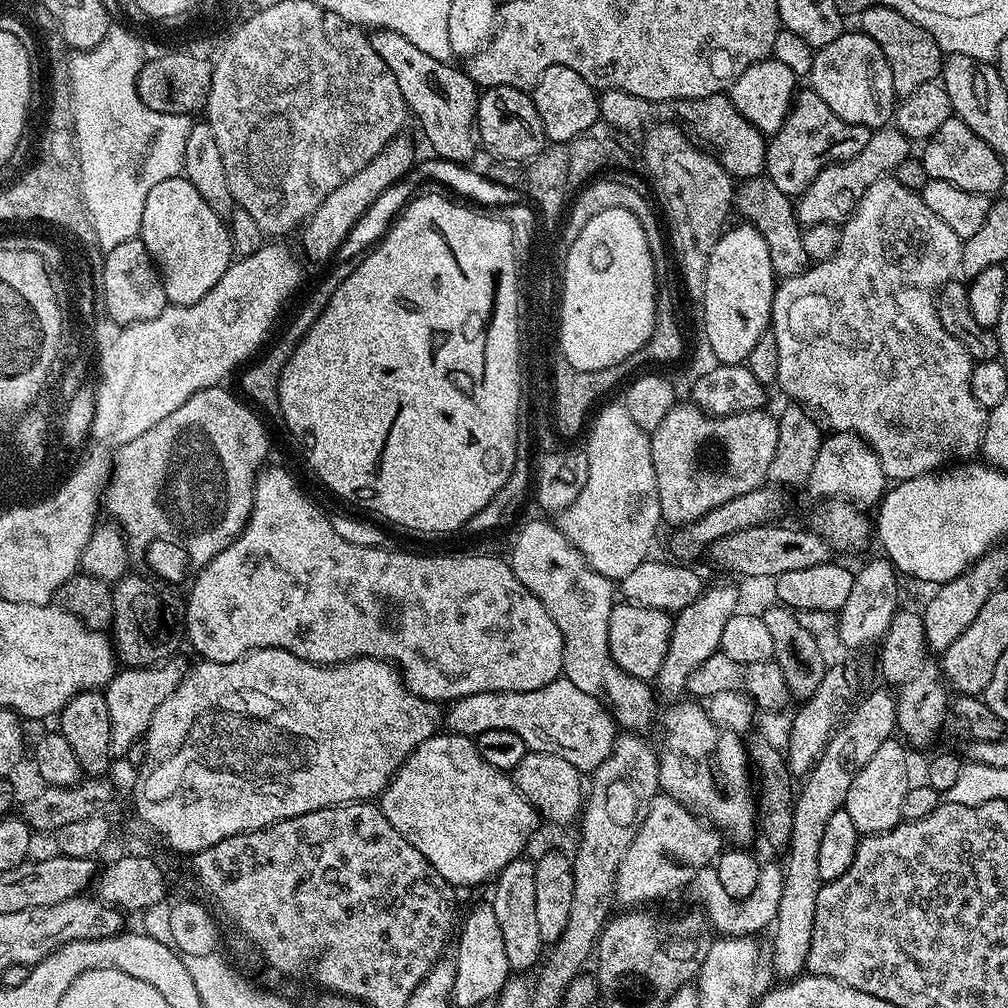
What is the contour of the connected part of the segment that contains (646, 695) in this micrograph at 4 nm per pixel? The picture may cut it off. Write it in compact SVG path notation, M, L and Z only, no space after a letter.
M544 520L530 521L517 534L510 563L518 582L540 599L542 606L546 606L546 614L554 618L554 626L562 630L563 679L574 682L582 694L590 694L603 702L621 729L643 733L643 728L652 724L656 700L652 697L653 689L645 681L626 674L612 660L608 623L614 603L613 581L586 564L578 549L560 533L559 527Z

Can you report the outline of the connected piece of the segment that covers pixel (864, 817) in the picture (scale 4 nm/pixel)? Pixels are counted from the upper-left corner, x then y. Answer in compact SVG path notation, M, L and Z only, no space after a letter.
M894 738L884 741L850 784L843 811L853 820L857 833L864 836L879 835L901 823L902 801L906 796L906 790L912 785L912 778L908 772L908 758L903 747L905 748L905 745Z

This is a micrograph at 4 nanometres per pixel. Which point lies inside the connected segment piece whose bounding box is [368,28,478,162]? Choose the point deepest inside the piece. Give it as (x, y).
(443, 99)

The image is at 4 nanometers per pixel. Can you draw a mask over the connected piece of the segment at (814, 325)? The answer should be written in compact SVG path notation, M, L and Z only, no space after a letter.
M889 174L874 182L874 186L870 186L866 194L862 194L858 206L840 228L840 245L834 255L828 260L813 263L802 274L783 277L776 286L770 321L770 335L778 346L778 378L775 387L781 388L792 399L789 401L793 405L803 406L809 413L819 417L825 429L832 432L853 432L855 436L868 441L868 447L880 459L885 477L892 482L918 478L927 472L943 469L953 462L975 457L972 455L980 452L986 409L972 393L974 361L962 342L954 338L954 334L946 334L946 326L942 326L936 313L936 294L946 281L960 272L961 258L962 241L958 234L954 234L954 230L950 230L950 226L946 226L946 222L942 222L942 218L938 218L938 214L934 214L930 206L926 206L920 193L910 190L902 182L898 182L895 175Z

